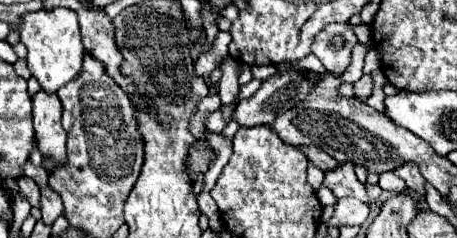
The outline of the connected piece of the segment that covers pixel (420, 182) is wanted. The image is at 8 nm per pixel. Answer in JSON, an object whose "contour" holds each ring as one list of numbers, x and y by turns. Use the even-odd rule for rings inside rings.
{"contour":[[407,163,407,165,399,167,399,169,395,169,395,173,405,179,407,187,409,187,411,191,415,191,415,193,421,195,421,197,427,195,427,191,425,191,425,183,427,183,427,181,421,177,421,173,419,173,419,169,417,169,415,163]]}

